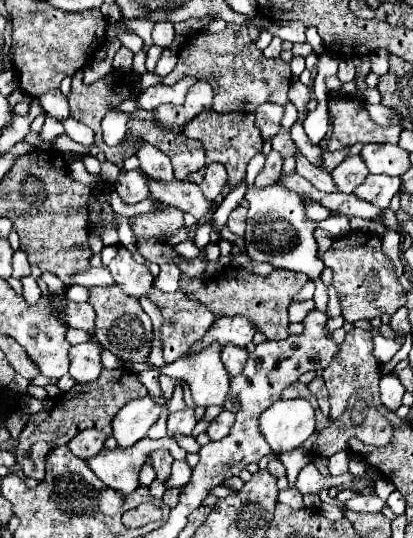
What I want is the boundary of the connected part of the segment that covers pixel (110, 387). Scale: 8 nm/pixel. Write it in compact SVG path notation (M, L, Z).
M102 369L102 375L98 381L92 383L84 383L84 385L74 385L68 393L62 393L50 411L50 419L42 425L32 425L28 423L26 429L20 435L20 445L16 449L16 461L22 465L22 471L26 477L44 479L44 467L46 467L46 455L48 451L60 447L60 445L68 445L70 439L74 439L80 431L96 427L100 431L104 431L108 437L112 435L112 419L116 417L116 413L132 399L140 399L148 395L146 387L138 381L138 377L134 373L130 373L128 369L118 369L118 371L106 371Z

